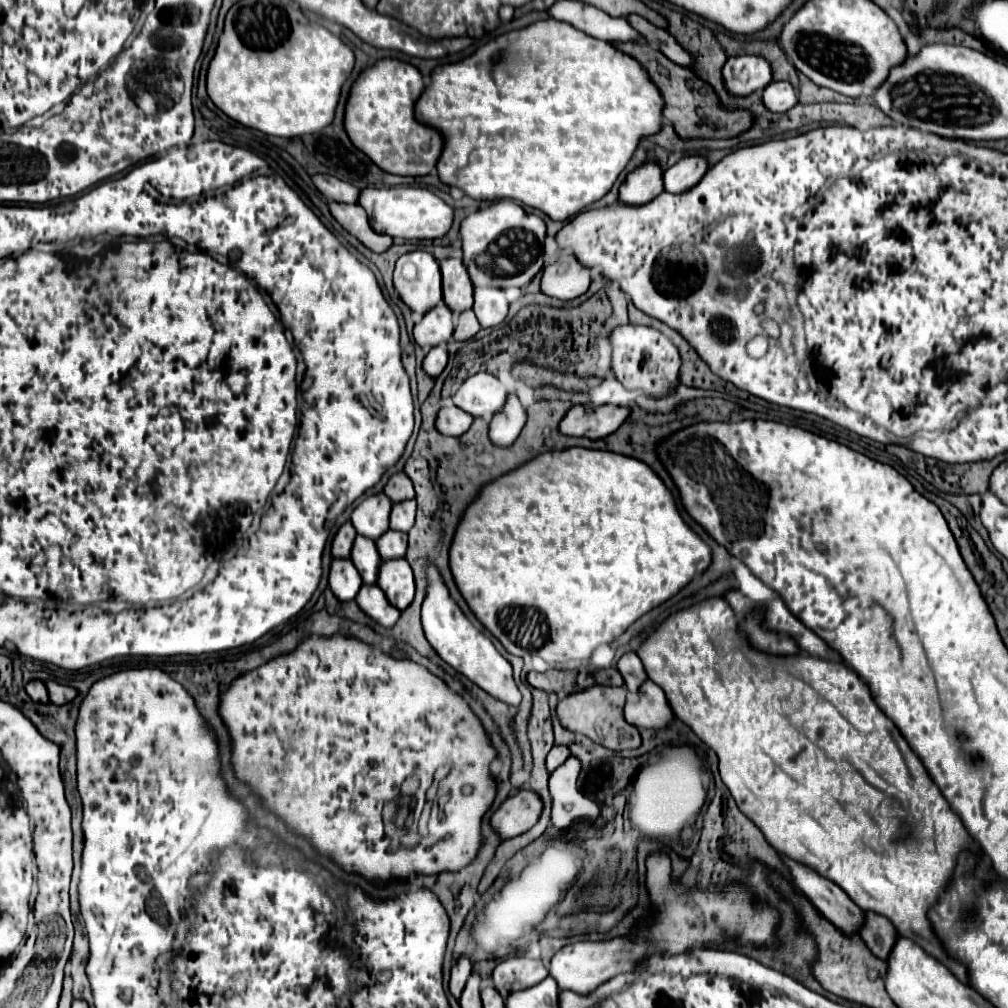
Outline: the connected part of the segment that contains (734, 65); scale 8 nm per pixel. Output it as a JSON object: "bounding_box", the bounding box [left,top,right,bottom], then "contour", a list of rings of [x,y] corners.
{"bounding_box":[723,54,773,96],"contour":[[[743,54],[727,58],[723,66],[723,78],[725,86],[733,94],[747,96],[757,90],[763,90],[773,80],[773,70],[771,64],[765,62],[765,58]]]}

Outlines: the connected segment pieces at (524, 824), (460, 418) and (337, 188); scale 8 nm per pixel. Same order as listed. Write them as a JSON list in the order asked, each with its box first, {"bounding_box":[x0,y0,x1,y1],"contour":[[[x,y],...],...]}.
[{"bounding_box":[491,790,541,840],"contour":[[[519,790],[515,796],[509,796],[491,816],[491,828],[501,840],[515,838],[527,832],[539,818],[541,800],[535,792]]]},{"bounding_box":[435,406,473,436],"contour":[[[449,406],[439,410],[435,426],[445,436],[463,436],[471,428],[471,422],[473,422],[471,414],[463,412],[457,406]]]},{"bounding_box":[313,174,359,204],"contour":[[[317,174],[317,176],[313,176],[313,182],[315,182],[315,186],[317,186],[317,190],[321,194],[325,194],[327,198],[331,198],[335,202],[355,204],[359,200],[359,188],[355,188],[353,184],[343,182],[339,178],[335,178],[335,176]]]}]

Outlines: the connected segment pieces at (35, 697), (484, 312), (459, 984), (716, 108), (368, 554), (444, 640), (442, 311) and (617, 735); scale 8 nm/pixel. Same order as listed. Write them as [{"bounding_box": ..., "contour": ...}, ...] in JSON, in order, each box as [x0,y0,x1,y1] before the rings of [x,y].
[{"bounding_box":[25,680,49,704],"contour":[[[41,680],[29,682],[29,684],[25,686],[25,690],[27,690],[27,694],[29,694],[29,698],[31,698],[33,702],[41,702],[41,704],[47,704],[47,702],[49,702],[47,688],[45,688],[45,684],[43,684]]]},{"bounding_box":[473,286,509,328],"contour":[[[493,286],[475,288],[473,312],[481,328],[499,326],[507,318],[507,310],[509,310],[509,302],[505,298],[503,288],[493,288]]]},{"bounding_box":[449,956,473,998],"contour":[[[461,956],[461,958],[455,962],[455,966],[451,968],[449,990],[451,990],[451,994],[453,994],[455,998],[461,996],[461,990],[465,988],[465,982],[467,982],[467,978],[469,978],[469,974],[471,974],[471,968],[473,968],[473,964],[471,964],[471,960],[469,960],[467,956]]]},{"bounding_box":[615,42,755,140],"contour":[[[629,42],[629,44],[615,44],[619,50],[625,54],[633,56],[635,60],[641,62],[641,66],[649,72],[651,80],[657,84],[657,88],[663,94],[665,100],[665,110],[663,116],[671,118],[675,124],[675,132],[683,140],[691,138],[733,138],[747,128],[753,126],[755,116],[749,110],[727,110],[721,106],[719,96],[707,82],[703,82],[693,70],[683,68],[673,64],[667,56],[663,56],[659,50],[649,48],[645,42]]]},{"bounding_box":[351,536,383,586],"contour":[[[357,536],[353,550],[351,550],[351,562],[359,570],[363,584],[367,584],[367,586],[377,584],[377,576],[379,576],[379,568],[381,568],[383,560],[379,558],[375,542],[371,542],[369,538]]]},{"bounding_box":[421,562,521,706],"contour":[[[433,562],[427,564],[427,594],[421,608],[421,624],[423,624],[427,642],[451,668],[467,676],[473,684],[483,688],[493,698],[511,706],[519,706],[521,692],[513,682],[511,664],[497,652],[493,642],[467,620],[467,616],[461,612],[457,602],[449,596],[449,590],[441,578],[441,572]]]},{"bounding_box":[413,300,453,352],"contour":[[[441,300],[435,308],[431,308],[421,322],[413,328],[415,342],[427,352],[433,346],[445,344],[453,334],[453,314],[447,304]]]},{"bounding_box":[557,686,641,750],"contour":[[[593,686],[593,688],[587,688],[583,692],[569,694],[557,704],[557,718],[567,730],[579,732],[579,734],[591,738],[593,742],[597,742],[597,744],[601,744],[601,746],[605,746],[609,750],[633,750],[633,748],[639,748],[641,746],[639,730],[635,726],[631,726],[623,718],[625,694],[627,694],[625,686],[619,686],[619,688]]]}]

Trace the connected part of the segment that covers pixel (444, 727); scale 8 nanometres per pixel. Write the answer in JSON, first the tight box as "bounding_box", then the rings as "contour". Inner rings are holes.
{"bounding_box":[219,636,495,880],"contour":[[[311,636],[307,638],[303,644],[299,644],[291,654],[279,656],[275,660],[269,660],[267,664],[255,668],[253,672],[243,674],[241,678],[237,678],[227,692],[223,692],[221,698],[221,706],[219,712],[233,736],[233,764],[237,770],[237,762],[239,766],[239,776],[243,780],[247,780],[255,792],[259,792],[261,796],[267,796],[267,804],[269,808],[281,816],[289,828],[293,828],[295,832],[307,836],[311,840],[311,844],[321,852],[331,856],[335,862],[339,862],[345,870],[351,872],[359,872],[365,878],[379,878],[379,880],[389,880],[391,876],[411,876],[411,874],[439,874],[443,870],[459,870],[463,866],[467,866],[481,844],[481,836],[479,836],[479,824],[481,824],[481,816],[487,812],[487,808],[491,806],[493,798],[495,798],[495,782],[491,778],[489,772],[489,764],[495,758],[495,750],[479,722],[479,718],[471,712],[469,704],[457,694],[453,692],[443,680],[439,680],[437,676],[433,676],[427,668],[409,662],[409,660],[395,660],[389,654],[381,652],[377,646],[369,646],[357,638],[345,638],[345,636],[331,636],[331,638],[319,638],[319,636]],[[437,766],[451,766],[449,774],[443,778],[443,782],[439,784],[437,790],[437,802],[433,802],[431,808],[431,822],[429,822],[429,834],[427,838],[419,838],[415,836],[415,840],[405,840],[401,842],[401,846],[397,850],[391,852],[391,838],[385,836],[384,823],[382,820],[382,810],[384,804],[396,798],[400,794],[401,784],[405,778],[417,774],[421,788],[419,792],[423,794],[423,804],[425,804],[425,792],[431,786],[431,776],[433,770]]]}

